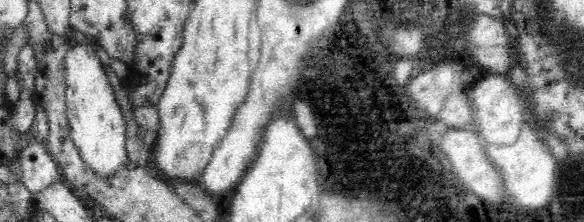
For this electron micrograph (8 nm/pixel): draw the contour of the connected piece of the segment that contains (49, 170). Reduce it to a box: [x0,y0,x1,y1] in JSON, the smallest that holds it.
[18,142,62,192]

